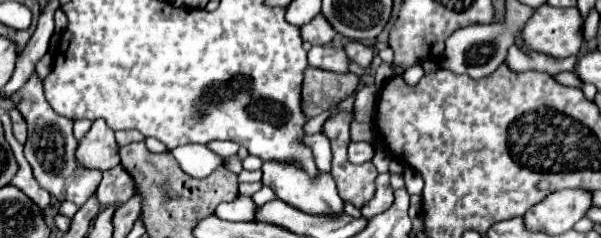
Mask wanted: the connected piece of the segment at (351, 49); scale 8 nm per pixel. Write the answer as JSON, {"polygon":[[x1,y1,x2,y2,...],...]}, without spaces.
{"polygon":[[354,40,344,44,344,52,346,52,346,56,348,56,350,60,354,60,360,68,370,66,372,56,374,56,374,52,372,52,370,46,364,46,362,42,354,42]]}

